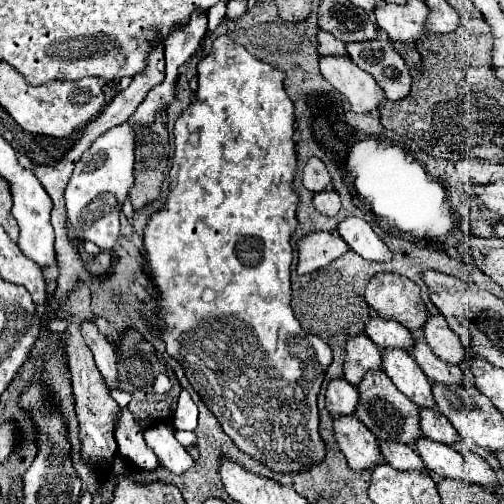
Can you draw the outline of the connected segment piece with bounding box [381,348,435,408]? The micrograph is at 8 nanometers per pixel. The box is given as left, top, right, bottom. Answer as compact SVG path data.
M385 348L381 354L381 370L391 378L391 382L417 406L433 408L431 382L421 372L417 362L403 348Z

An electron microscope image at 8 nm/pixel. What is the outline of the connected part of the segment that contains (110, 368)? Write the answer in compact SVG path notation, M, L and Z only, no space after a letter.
M83 322L81 332L83 332L83 338L85 338L87 346L89 346L91 352L93 352L93 358L95 358L97 370L101 372L101 376L103 376L107 388L111 388L111 390L119 390L117 356L115 356L113 344L107 342L105 336L101 336L99 330L97 330L97 326L91 324L91 322Z

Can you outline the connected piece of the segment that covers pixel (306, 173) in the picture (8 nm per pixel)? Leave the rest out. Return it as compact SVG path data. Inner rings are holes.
M309 158L309 162L303 168L301 182L303 182L303 186L307 190L321 192L321 190L327 190L329 188L331 176L329 176L329 172L325 170L325 164L319 158Z

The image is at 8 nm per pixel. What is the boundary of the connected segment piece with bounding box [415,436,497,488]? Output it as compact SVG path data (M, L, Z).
M425 436L415 444L417 454L423 458L425 466L443 476L443 478L457 478L457 480L471 480L483 488L495 488L495 472L479 454L459 454L455 448L437 444Z

